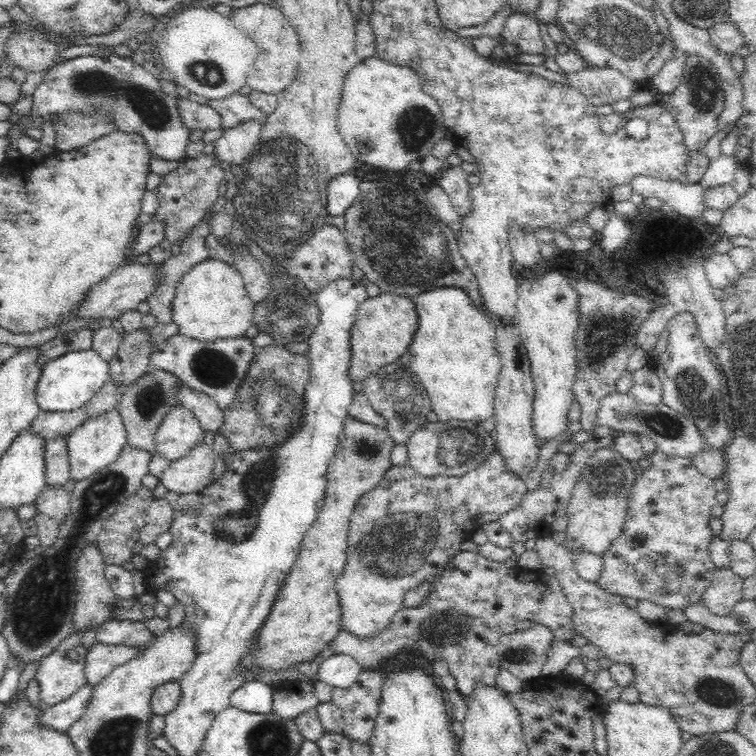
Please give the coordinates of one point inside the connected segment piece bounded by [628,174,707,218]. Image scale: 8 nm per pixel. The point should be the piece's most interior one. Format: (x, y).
(687, 199)

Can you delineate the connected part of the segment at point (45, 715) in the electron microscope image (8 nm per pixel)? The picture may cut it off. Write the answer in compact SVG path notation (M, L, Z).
M86 683L66 700L45 707L39 716L42 727L58 730L60 733L67 733L67 730L81 718L86 705L90 702L93 687Z

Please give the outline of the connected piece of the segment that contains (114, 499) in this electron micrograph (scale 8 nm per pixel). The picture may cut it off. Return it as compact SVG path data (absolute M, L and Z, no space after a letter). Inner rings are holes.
M126 445L112 464L75 482L70 493L70 512L60 523L56 542L44 547L34 558L16 563L6 575L3 580L6 616L1 635L8 643L9 652L24 666L48 656L62 640L74 633L72 618L78 600L77 558L86 545L96 543L104 522L114 514L118 505L142 486L142 477L149 473L151 456L147 450Z

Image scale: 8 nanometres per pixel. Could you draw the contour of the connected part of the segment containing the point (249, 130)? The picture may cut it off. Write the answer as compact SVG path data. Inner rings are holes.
M245 120L234 128L223 129L220 138L214 140L214 154L224 162L240 166L250 156L261 135L262 123Z

